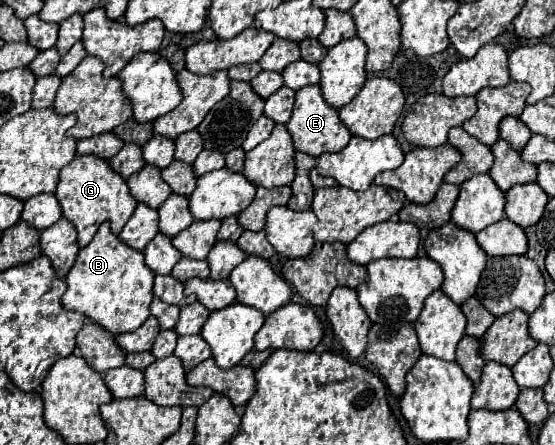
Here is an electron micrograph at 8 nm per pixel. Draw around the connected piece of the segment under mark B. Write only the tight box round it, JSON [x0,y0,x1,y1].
[61,221,155,335]

